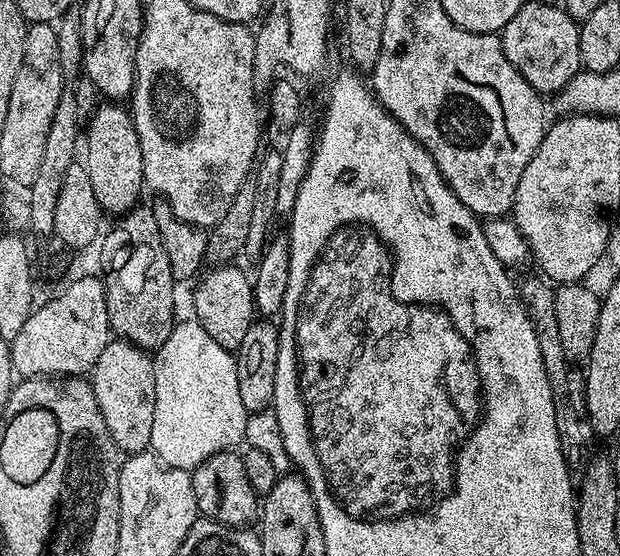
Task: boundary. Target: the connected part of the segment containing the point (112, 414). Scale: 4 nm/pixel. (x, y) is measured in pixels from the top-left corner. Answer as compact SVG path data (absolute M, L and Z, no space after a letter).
M119 337L102 349L102 357L92 366L90 382L98 409L102 409L106 429L110 429L110 437L114 437L121 452L135 453L150 448L155 405L154 371L153 356L149 352Z

